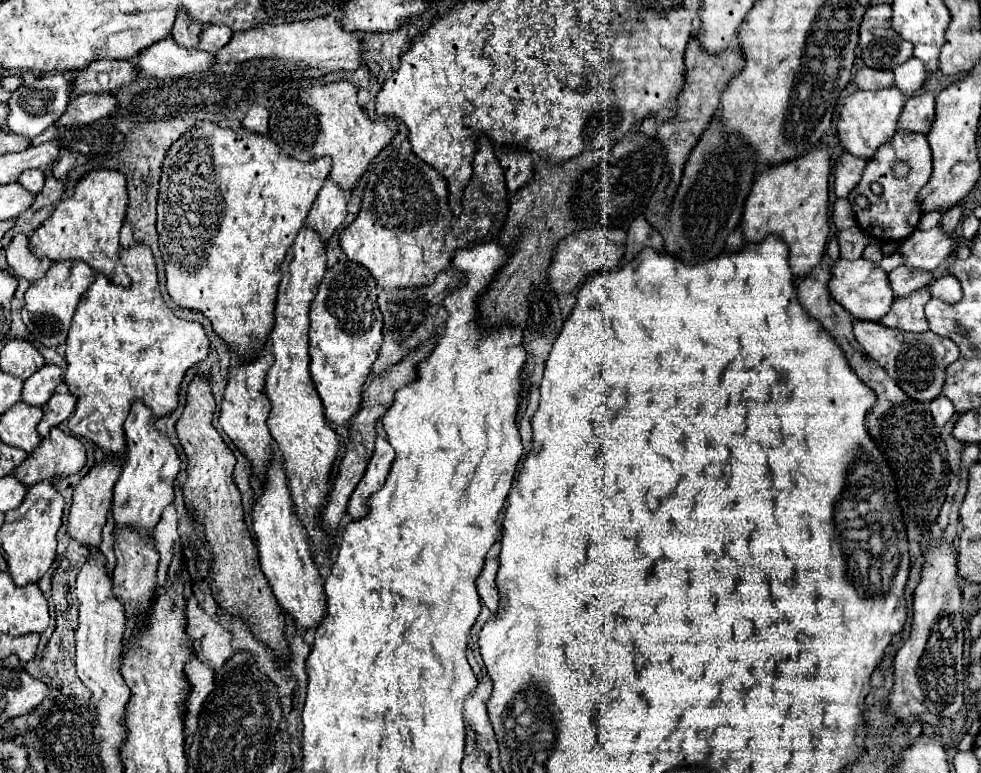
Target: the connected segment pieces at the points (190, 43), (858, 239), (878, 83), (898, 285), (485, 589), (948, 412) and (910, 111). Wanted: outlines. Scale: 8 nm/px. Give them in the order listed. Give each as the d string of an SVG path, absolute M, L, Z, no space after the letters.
M184 10L178 12L178 20L174 24L174 30L172 30L172 38L176 40L176 44L184 46L184 48L194 48L198 44L198 38L200 38L200 32L202 32L202 26L192 22Z
M858 226L848 228L838 232L838 246L840 246L840 256L846 260L856 260L862 256L864 248L868 244L872 244L876 240L872 240L870 236L866 236Z
M860 68L854 76L854 84L858 90L880 90L890 88L894 82L894 74L890 70L874 70L874 68Z
M898 266L888 272L888 280L896 298L910 296L914 290L930 284L932 272L910 272L906 266Z
M488 558L486 564L484 564L484 570L480 574L480 578L476 580L476 586L478 586L478 592L480 592L480 598L482 598L482 604L492 612L496 614L498 610L498 588L496 588L496 572L498 572L498 560L496 558Z
M938 396L936 400L930 402L930 412L932 412L932 416L934 416L934 422L936 422L938 426L944 426L944 424L952 418L952 414L954 414L954 404L952 404L948 398Z
M922 92L906 100L902 114L898 118L898 128L908 132L930 132L934 120L934 102L936 96L932 92Z

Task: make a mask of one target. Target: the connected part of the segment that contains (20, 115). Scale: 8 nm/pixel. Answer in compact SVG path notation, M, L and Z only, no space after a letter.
M66 72L42 76L34 84L20 86L8 102L8 106L10 106L10 116L8 116L10 132L14 132L18 136L36 138L40 132L44 132L50 124L54 124L64 114L70 98L72 98L72 78L68 78Z

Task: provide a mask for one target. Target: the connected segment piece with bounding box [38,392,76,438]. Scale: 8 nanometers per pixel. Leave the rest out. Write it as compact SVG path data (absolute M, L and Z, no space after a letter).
M70 392L66 394L54 394L50 398L50 402L44 406L44 418L38 424L38 432L42 438L48 436L52 426L58 426L60 422L64 422L76 408L76 396L72 396Z

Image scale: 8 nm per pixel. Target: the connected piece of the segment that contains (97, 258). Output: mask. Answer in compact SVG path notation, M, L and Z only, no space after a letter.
M94 170L76 184L74 196L62 200L56 206L54 214L34 232L34 236L30 238L30 250L36 258L48 258L52 262L82 260L92 270L126 288L130 284L130 278L118 258L118 234L126 218L126 208L128 196L124 174L116 170Z

